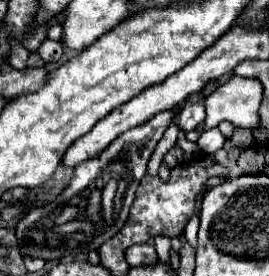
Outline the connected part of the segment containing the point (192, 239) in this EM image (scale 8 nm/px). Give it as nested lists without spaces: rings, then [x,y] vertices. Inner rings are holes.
[[[195,214],[195,216],[189,220],[187,228],[185,228],[185,240],[187,240],[193,248],[197,248],[197,226],[199,226],[199,216]]]

